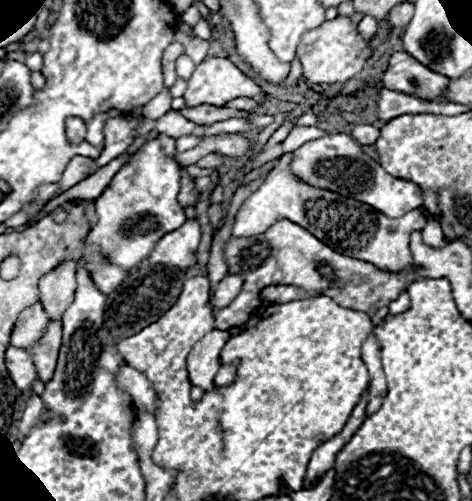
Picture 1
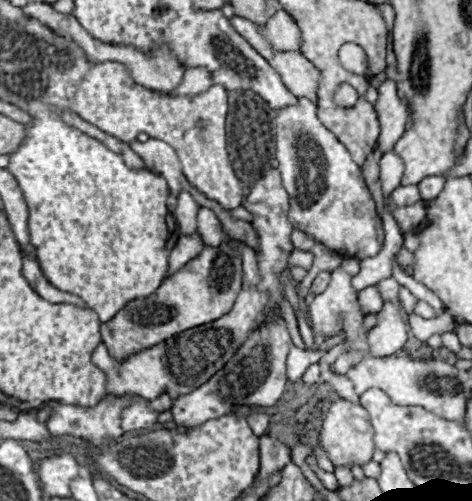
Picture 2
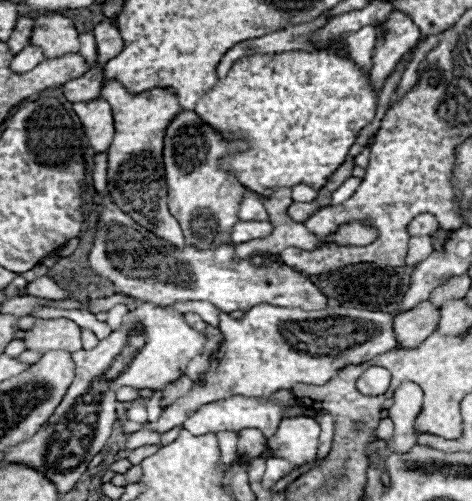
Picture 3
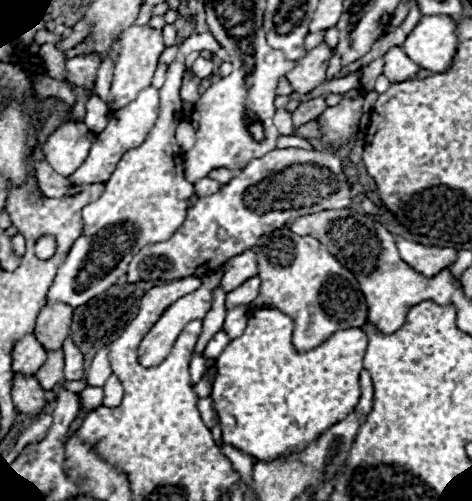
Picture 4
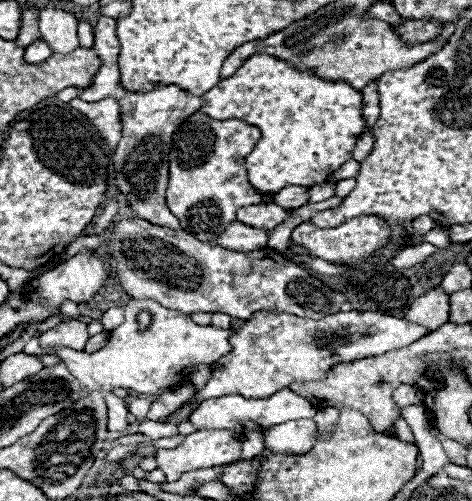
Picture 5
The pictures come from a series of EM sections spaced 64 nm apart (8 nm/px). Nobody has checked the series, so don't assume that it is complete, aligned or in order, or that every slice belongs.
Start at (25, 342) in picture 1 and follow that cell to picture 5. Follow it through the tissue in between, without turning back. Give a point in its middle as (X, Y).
(466, 307)

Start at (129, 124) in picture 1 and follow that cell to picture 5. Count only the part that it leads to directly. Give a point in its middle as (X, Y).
(253, 443)

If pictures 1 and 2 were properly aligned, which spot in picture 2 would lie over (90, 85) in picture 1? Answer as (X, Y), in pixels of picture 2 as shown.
(455, 222)

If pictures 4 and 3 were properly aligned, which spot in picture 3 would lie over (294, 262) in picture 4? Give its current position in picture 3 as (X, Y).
(200, 203)

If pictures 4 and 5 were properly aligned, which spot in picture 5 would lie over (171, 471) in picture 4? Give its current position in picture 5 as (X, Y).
(431, 129)

